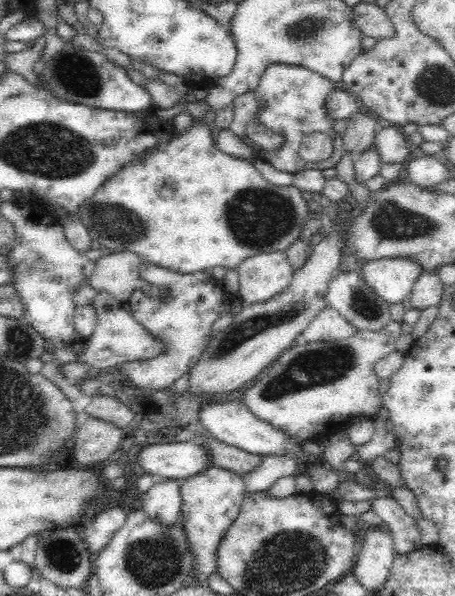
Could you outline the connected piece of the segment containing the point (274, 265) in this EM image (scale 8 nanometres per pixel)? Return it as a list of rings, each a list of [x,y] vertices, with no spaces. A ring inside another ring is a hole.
[[[285,250],[261,252],[241,260],[235,268],[239,274],[238,296],[246,305],[272,298],[288,286],[294,274]]]

